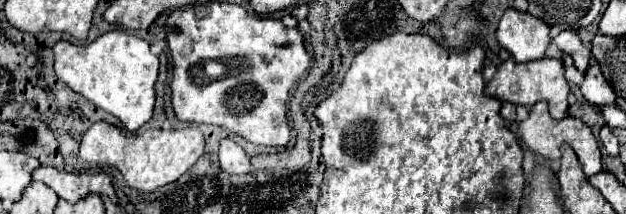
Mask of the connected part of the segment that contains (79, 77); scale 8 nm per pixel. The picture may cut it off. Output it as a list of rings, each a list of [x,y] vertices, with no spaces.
[[[109,31],[87,45],[59,41],[53,45],[55,75],[75,93],[83,95],[97,107],[115,115],[129,131],[151,119],[155,105],[155,79],[159,73],[159,57],[151,53],[145,39],[123,31]]]

